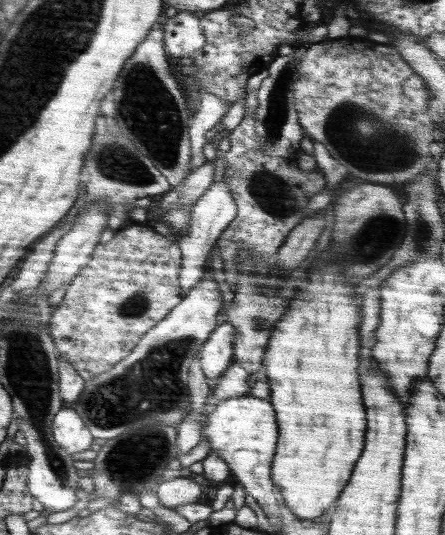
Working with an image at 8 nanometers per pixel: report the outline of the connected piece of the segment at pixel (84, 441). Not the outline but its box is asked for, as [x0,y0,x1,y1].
[52,406,94,455]

